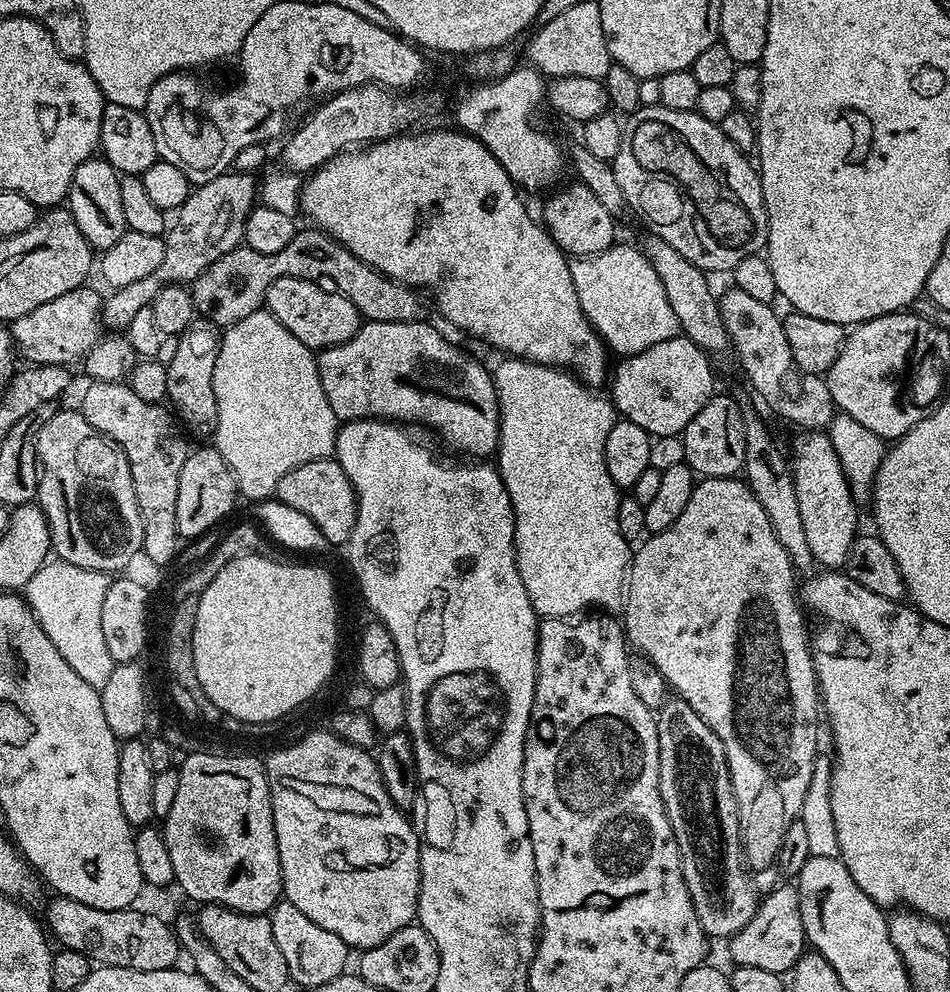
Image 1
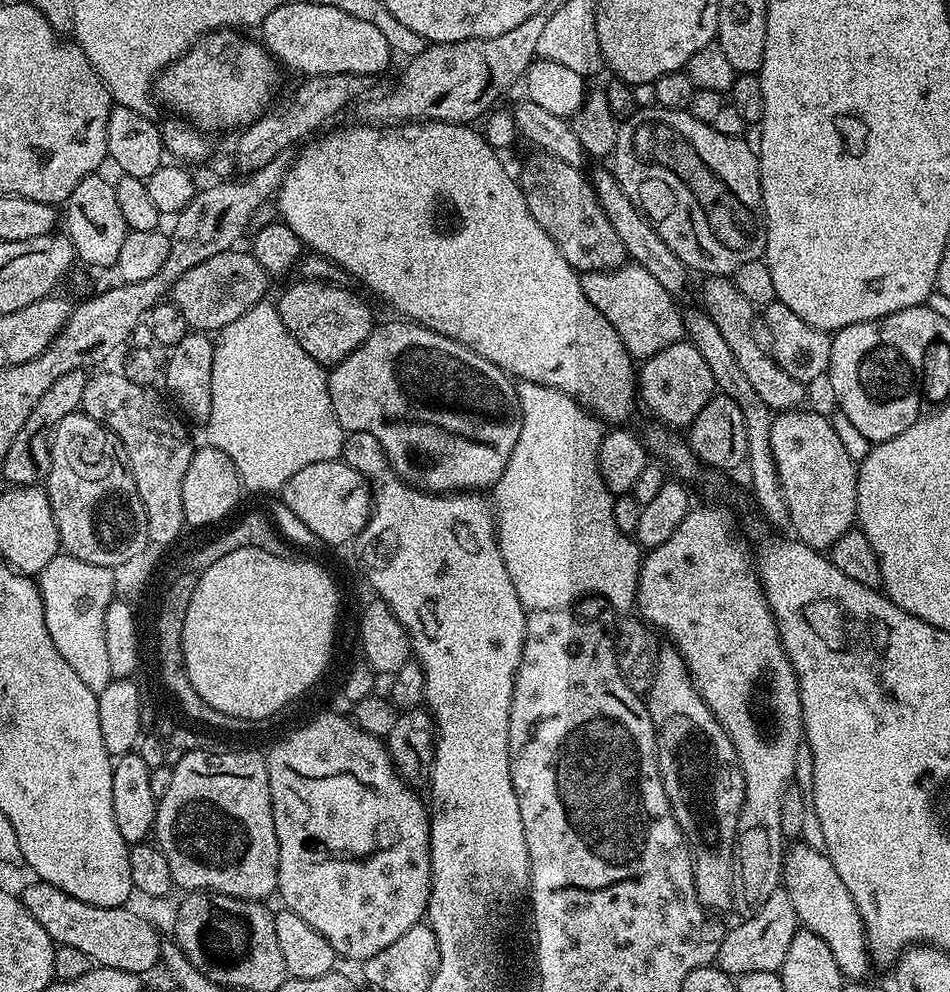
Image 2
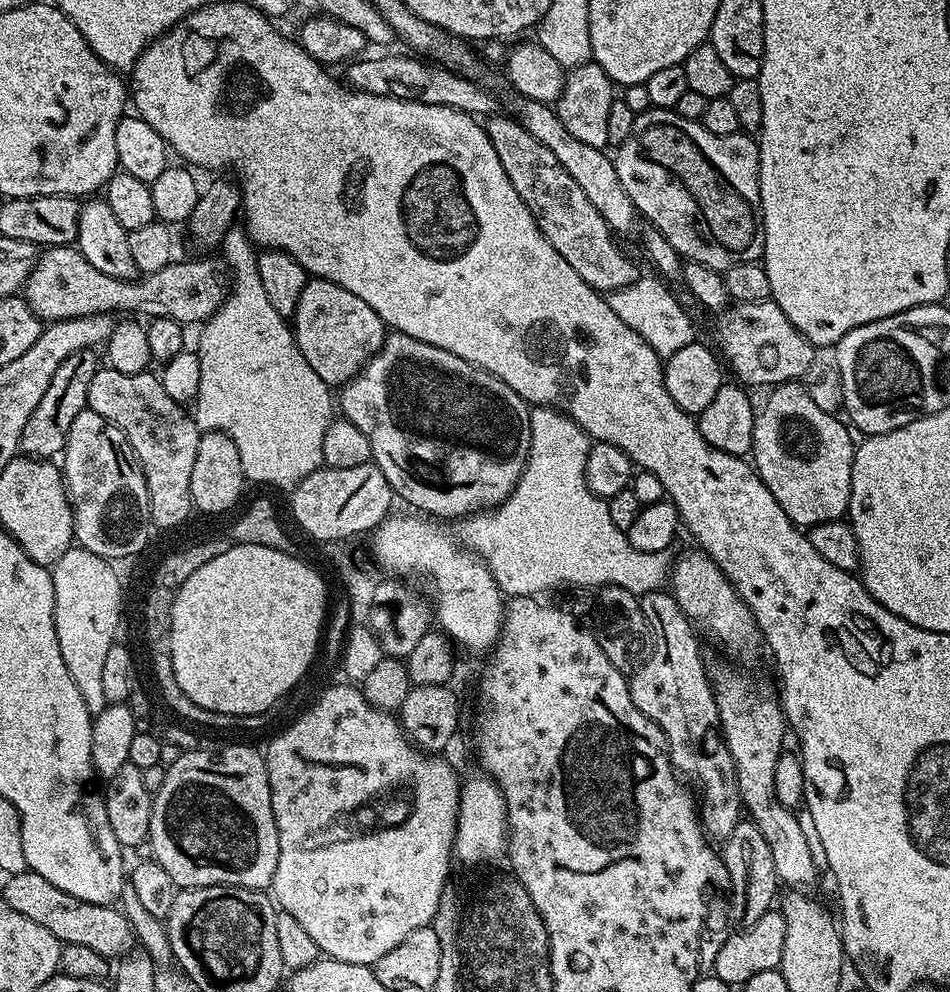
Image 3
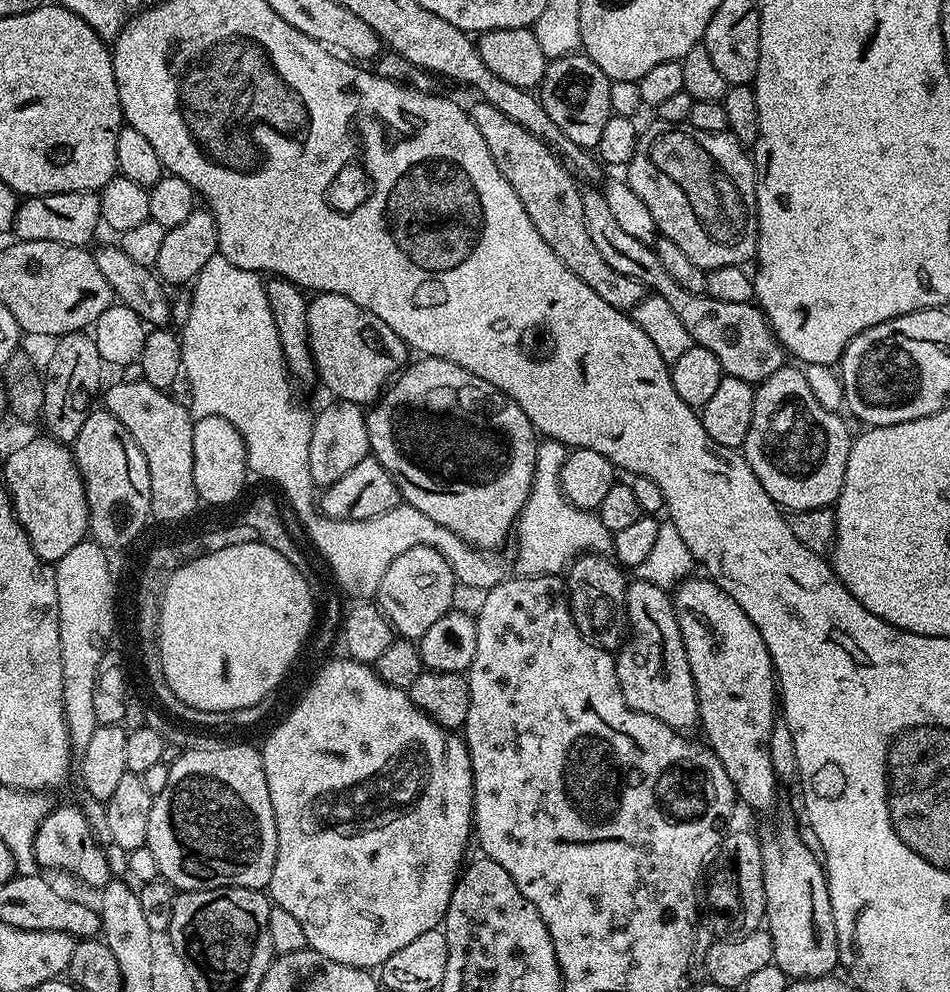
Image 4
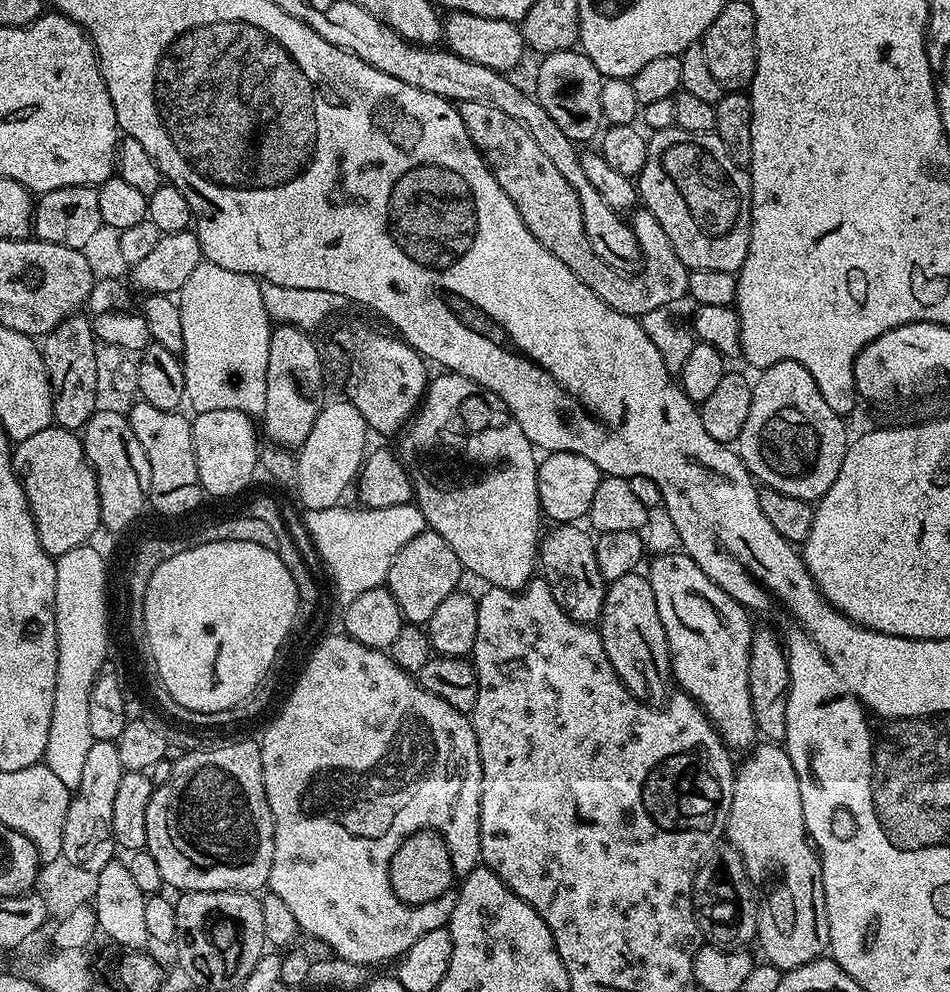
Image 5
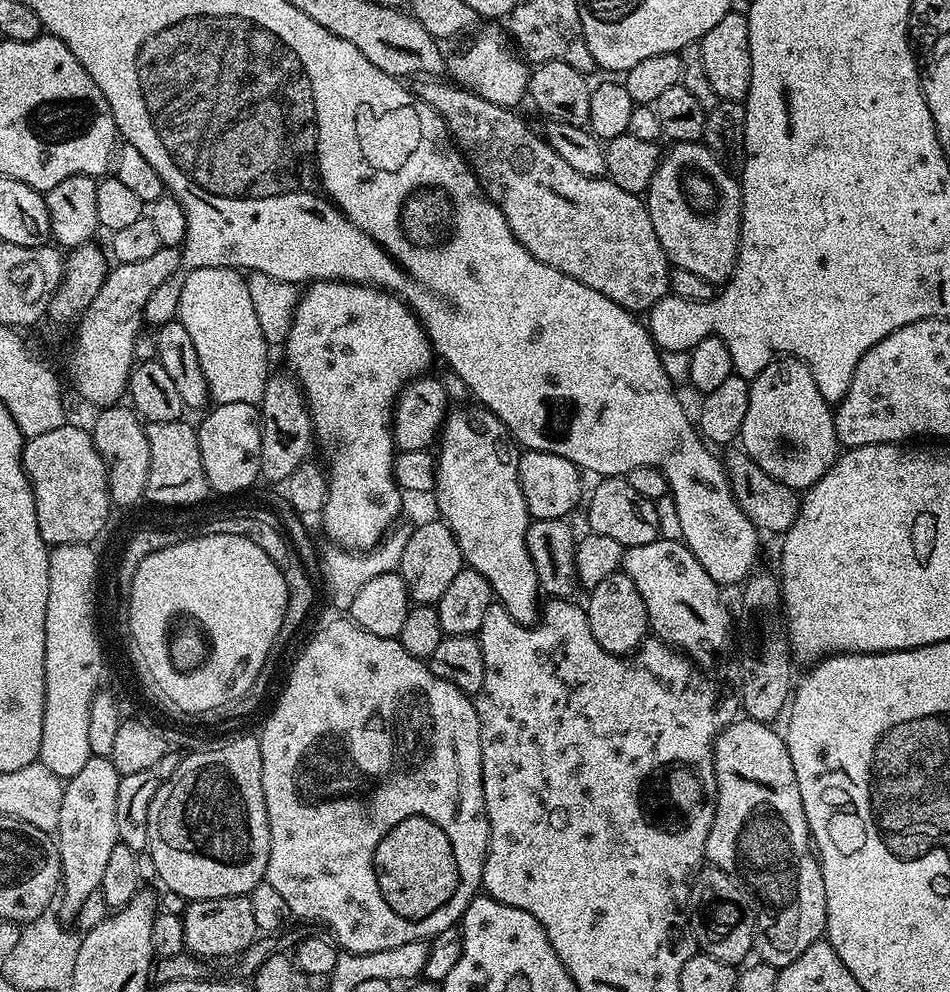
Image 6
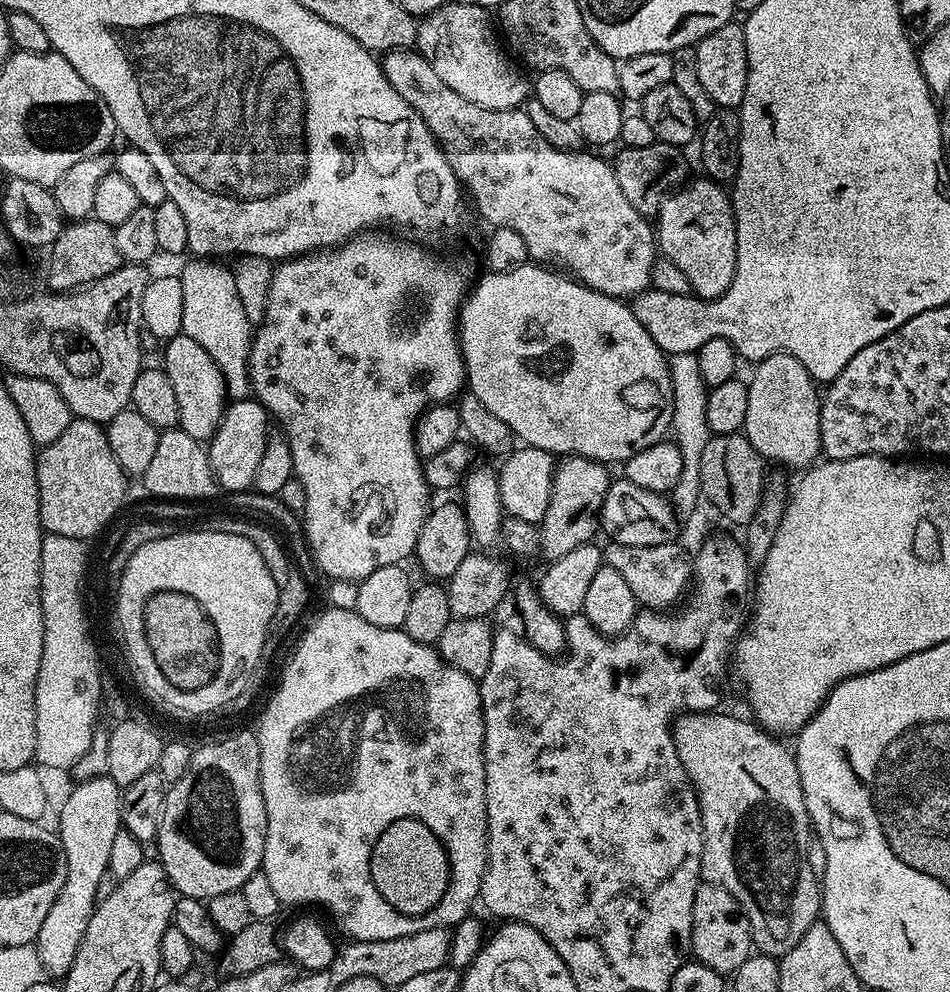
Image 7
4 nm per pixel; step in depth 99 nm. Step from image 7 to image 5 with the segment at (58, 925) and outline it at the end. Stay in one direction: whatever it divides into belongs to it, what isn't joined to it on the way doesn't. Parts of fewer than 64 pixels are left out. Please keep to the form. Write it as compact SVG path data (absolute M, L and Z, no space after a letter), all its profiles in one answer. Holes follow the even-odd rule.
M93 740L86 753L82 770L82 782L74 789L62 830L63 855L78 866L98 873L117 855L118 845L112 836L114 822L114 797L118 795L118 782L122 782L125 771L122 758L118 758L118 746L114 740Z

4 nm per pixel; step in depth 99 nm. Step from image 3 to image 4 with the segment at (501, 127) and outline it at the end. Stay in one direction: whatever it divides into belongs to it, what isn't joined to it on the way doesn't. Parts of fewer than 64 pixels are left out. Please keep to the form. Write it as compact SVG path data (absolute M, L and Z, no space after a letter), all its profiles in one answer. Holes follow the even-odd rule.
M476 102L470 108L470 115L474 126L478 126L478 134L482 134L486 147L490 149L490 158L494 158L498 170L502 170L502 178L514 186L514 194L522 198L522 206L526 206L526 214L530 214L530 222L534 222L538 234L546 238L546 246L550 246L550 250L554 250L554 254L558 254L565 266L582 278L582 282L586 282L586 286L590 286L598 298L621 310L634 309L646 296L646 290L642 282L626 278L626 274L613 270L602 259L602 254L598 254L594 242L590 242L586 218L582 216L581 189L576 188L572 181L573 173L565 167L561 157L541 140L534 138L534 134L522 130L514 118L506 118L506 114L495 106Z

